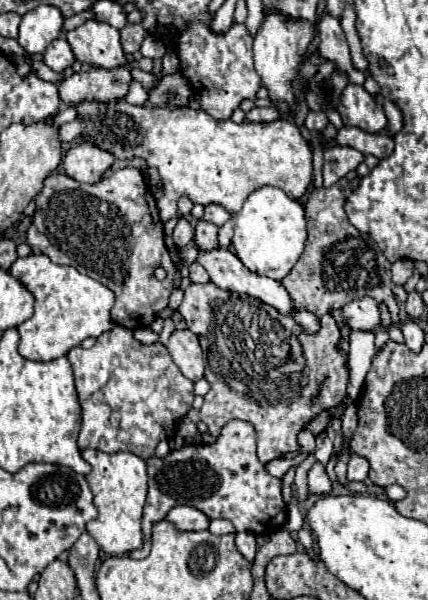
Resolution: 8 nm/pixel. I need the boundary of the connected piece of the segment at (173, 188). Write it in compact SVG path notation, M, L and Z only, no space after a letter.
M81 102L77 104L79 116L89 116L91 122L87 124L87 130L83 132L89 140L93 140L97 146L109 150L115 154L115 158L143 158L149 166L155 166L161 174L161 180L165 184L165 194L157 202L159 218L161 222L167 222L175 216L173 202L179 200L183 194L191 198L191 202L207 206L207 204L221 204L229 212L239 212L245 198L261 188L261 186L275 186L281 188L289 198L301 200L307 192L311 180L313 180L313 152L305 138L299 134L299 128L287 120L277 122L241 122L235 124L231 120L215 120L209 114L193 108L169 108L169 106L133 106L127 102Z

